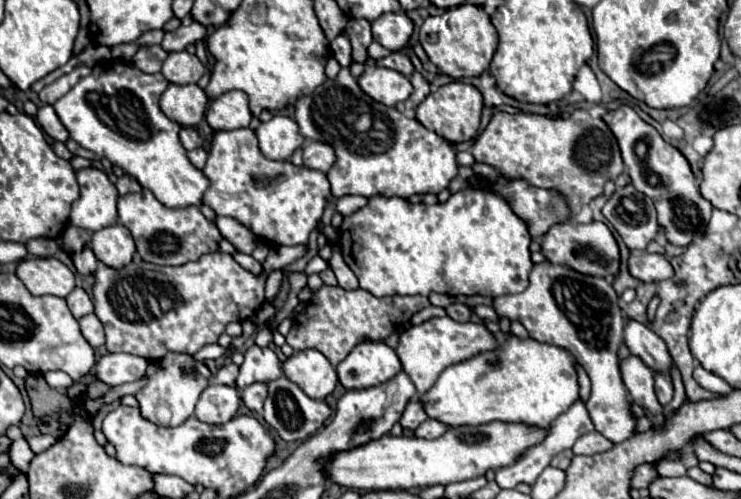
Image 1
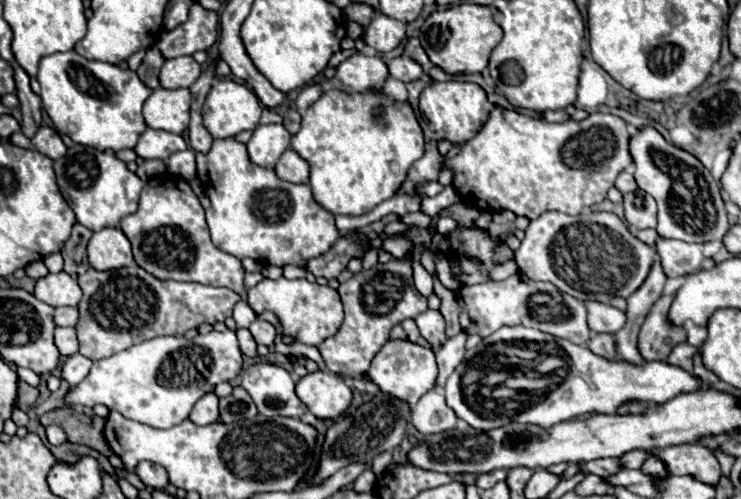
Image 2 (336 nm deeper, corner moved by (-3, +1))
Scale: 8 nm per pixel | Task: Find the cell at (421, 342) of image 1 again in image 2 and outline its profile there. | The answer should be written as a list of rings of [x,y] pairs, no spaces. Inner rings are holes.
[[[428,309],[426,313],[416,317],[416,325],[420,329],[420,335],[432,345],[432,349],[440,349],[446,343],[446,325],[440,311]]]

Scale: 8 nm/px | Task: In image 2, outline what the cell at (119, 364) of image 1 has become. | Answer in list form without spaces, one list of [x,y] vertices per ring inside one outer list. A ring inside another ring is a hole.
[[[76,353],[76,355],[64,357],[60,369],[62,369],[62,377],[64,377],[68,383],[76,385],[76,383],[80,383],[80,381],[88,375],[88,371],[92,369],[92,361],[90,361],[88,357]]]

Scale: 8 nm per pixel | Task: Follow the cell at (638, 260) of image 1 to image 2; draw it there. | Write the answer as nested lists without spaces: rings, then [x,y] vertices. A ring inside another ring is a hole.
[[[658,239],[656,251],[662,261],[666,277],[694,273],[706,259],[702,253],[702,245],[684,243],[684,241],[676,241],[676,239]]]

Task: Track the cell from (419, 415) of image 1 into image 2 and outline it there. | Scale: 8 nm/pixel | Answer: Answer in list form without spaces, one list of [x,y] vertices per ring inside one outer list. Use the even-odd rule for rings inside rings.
[[[464,333],[454,335],[452,339],[448,339],[438,351],[436,351],[436,363],[438,363],[438,379],[436,379],[436,387],[444,387],[448,375],[458,367],[458,363],[464,359],[466,353],[466,337]]]

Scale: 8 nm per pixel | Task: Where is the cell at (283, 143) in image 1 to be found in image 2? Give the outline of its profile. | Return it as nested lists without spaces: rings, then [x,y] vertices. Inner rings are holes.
[[[258,125],[252,139],[246,143],[248,155],[256,165],[274,167],[276,159],[290,147],[292,135],[284,125]]]

